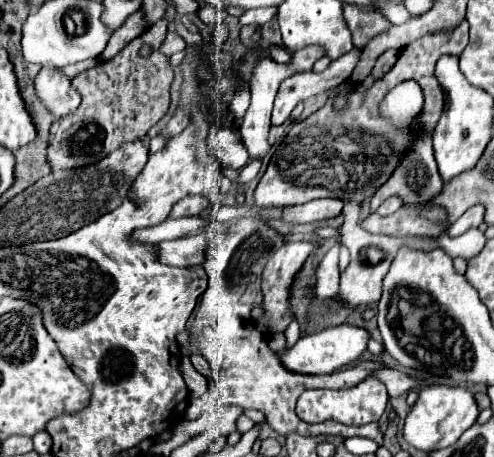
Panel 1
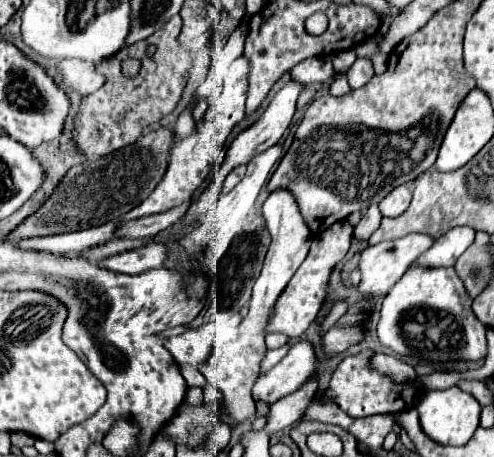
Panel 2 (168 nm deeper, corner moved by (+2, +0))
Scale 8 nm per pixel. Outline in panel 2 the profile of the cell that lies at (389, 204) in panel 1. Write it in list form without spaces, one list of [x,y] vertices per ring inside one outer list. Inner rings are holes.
[[[398,186],[380,202],[380,212],[382,216],[390,216],[390,218],[400,216],[408,208],[410,200],[412,200],[412,190],[408,186]]]

